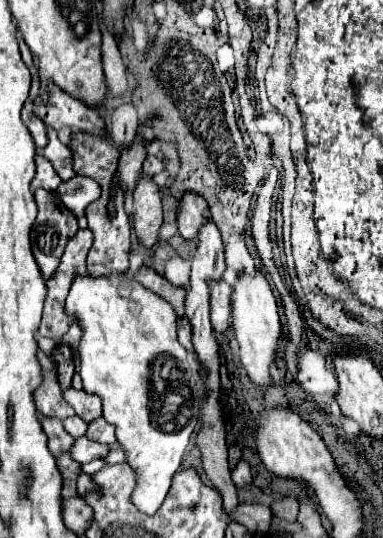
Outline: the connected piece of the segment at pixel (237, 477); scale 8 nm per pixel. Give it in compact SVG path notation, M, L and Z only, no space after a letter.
M239 461L235 471L231 473L233 481L237 487L251 487L253 485L253 477L251 477L251 469L249 469L249 463L245 461Z

